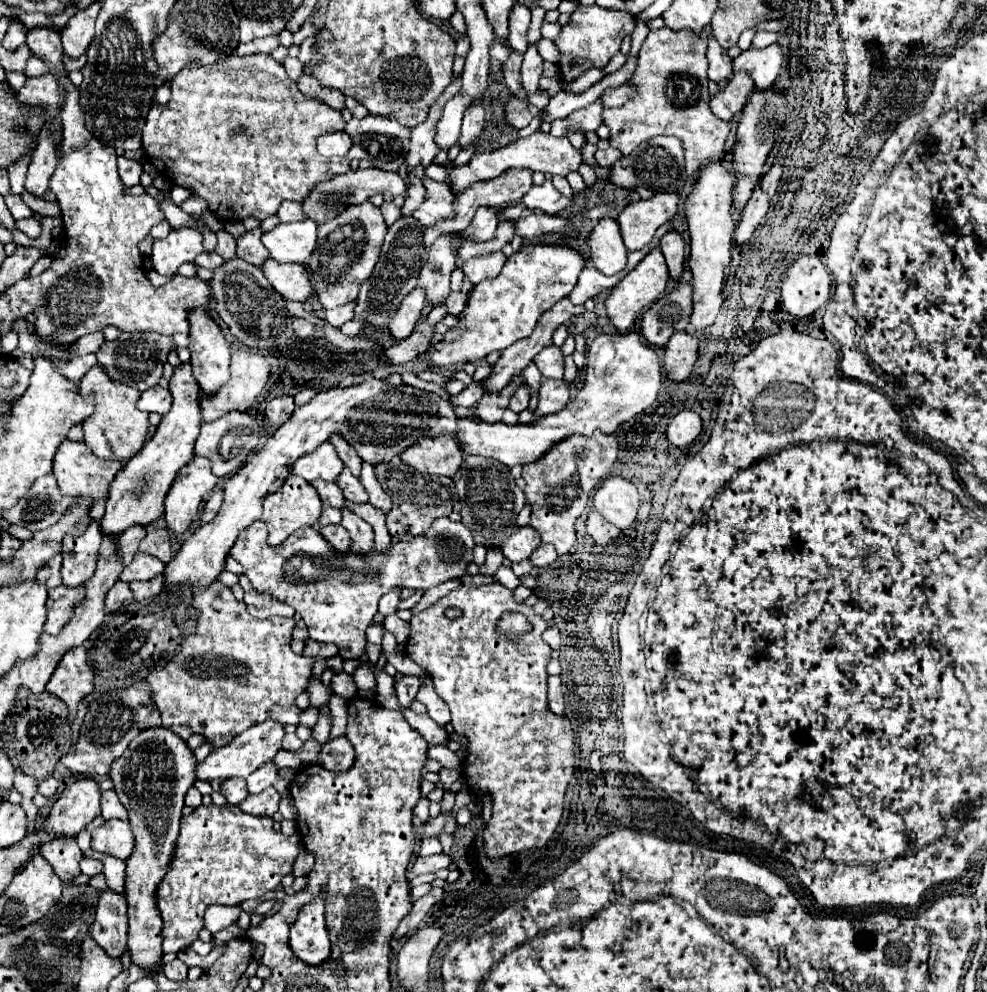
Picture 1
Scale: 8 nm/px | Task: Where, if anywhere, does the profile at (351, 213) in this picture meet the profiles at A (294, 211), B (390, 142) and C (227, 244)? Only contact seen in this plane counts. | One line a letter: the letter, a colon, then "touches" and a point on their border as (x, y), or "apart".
A: apart
B: apart
C: apart

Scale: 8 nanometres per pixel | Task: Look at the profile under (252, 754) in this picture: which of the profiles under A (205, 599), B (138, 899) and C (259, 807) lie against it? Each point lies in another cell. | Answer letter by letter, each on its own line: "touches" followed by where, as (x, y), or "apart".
A: touches (247, 729)
B: touches (195, 771)
C: apart

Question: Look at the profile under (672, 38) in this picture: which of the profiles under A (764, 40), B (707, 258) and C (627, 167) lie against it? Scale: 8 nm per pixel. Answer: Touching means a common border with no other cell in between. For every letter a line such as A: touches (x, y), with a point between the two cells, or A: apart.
A: apart
B: touches (708, 162)
C: touches (661, 135)

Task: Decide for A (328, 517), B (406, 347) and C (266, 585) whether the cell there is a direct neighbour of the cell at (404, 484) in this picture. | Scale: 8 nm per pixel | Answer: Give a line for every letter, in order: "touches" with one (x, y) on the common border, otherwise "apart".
A: apart
B: apart
C: touches (424, 533)

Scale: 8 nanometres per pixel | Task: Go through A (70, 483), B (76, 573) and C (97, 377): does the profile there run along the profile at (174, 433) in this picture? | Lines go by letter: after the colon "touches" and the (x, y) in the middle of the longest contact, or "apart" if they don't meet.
A: touches (113, 477)
B: touches (100, 527)
C: touches (136, 452)

